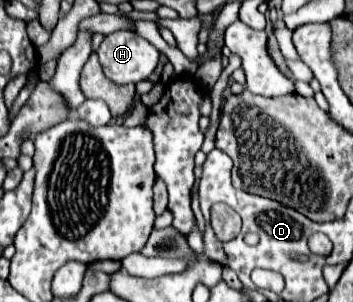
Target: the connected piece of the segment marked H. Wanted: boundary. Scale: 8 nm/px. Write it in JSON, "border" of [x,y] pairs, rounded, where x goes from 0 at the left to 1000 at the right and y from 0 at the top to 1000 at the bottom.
{"border":[[[334,99],[295,119],[272,175],[295,245],[329,278],[414,265],[453,192],[453,172],[380,99]]]}

